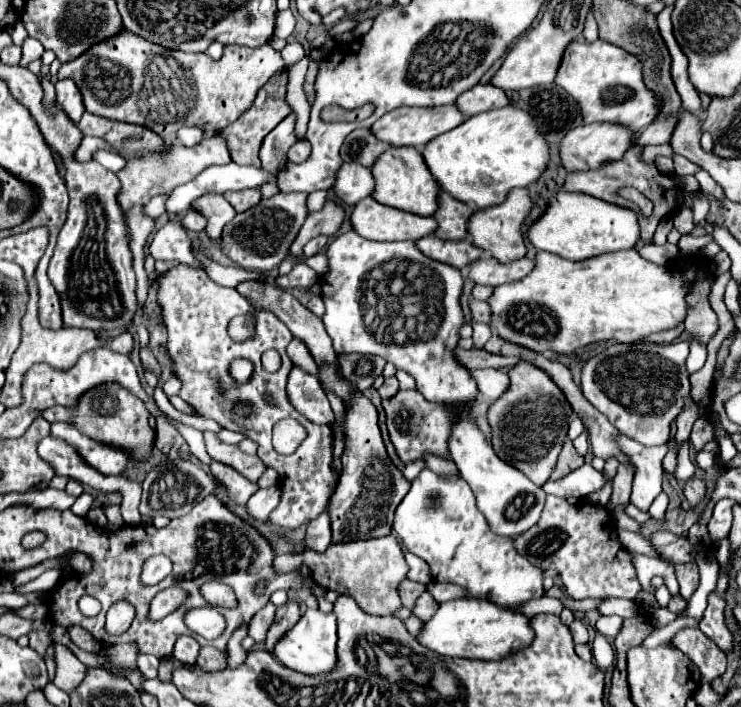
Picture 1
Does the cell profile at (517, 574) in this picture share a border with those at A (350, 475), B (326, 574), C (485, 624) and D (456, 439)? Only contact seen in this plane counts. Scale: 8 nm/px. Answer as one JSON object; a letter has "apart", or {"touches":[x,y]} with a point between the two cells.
{"A":{"touches":[399,503]},"B":{"touches":[401,543]},"C":{"touches":[491,601]},"D":{"touches":[481,512]}}

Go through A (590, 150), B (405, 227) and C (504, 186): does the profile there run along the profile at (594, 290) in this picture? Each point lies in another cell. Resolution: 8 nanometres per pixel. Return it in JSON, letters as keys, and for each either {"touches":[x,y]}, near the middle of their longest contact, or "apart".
{"A":"apart","B":"apart","C":"apart"}

